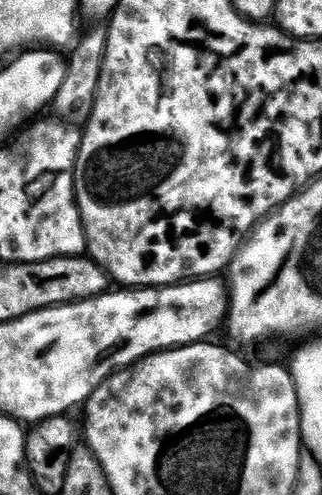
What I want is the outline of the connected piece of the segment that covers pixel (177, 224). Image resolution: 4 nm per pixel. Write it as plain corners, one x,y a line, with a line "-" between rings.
194,207
194,213
190,213
190,209
174,209
170,221
162,225
162,241
158,241
158,233
154,233
154,265
170,265
170,277
178,284
194,278
210,279
235,259
258,223
256,219
236,221
224,215
218,217
218,213
208,207

